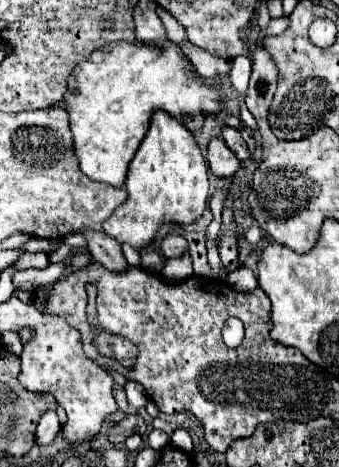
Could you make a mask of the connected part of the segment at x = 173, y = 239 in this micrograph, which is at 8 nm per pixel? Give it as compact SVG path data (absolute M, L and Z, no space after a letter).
M175 233L167 235L161 243L161 251L167 259L169 257L183 257L187 253L187 247L189 247L187 239L183 235L175 235Z

